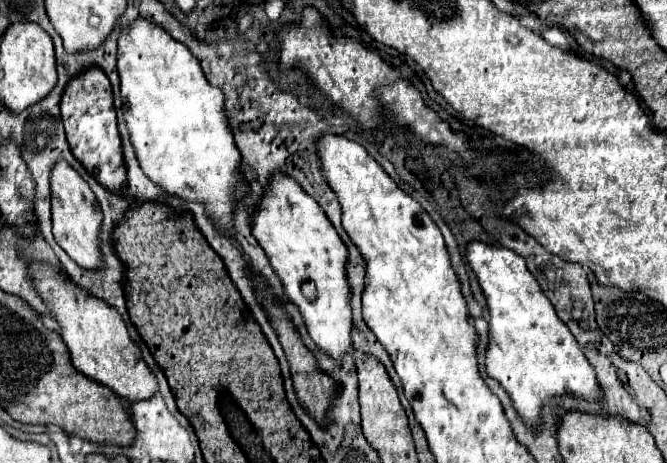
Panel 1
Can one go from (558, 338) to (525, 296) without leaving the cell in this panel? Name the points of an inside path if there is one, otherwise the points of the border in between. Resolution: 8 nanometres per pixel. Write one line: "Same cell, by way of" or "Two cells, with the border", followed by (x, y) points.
Same cell, by way of (548, 315)

